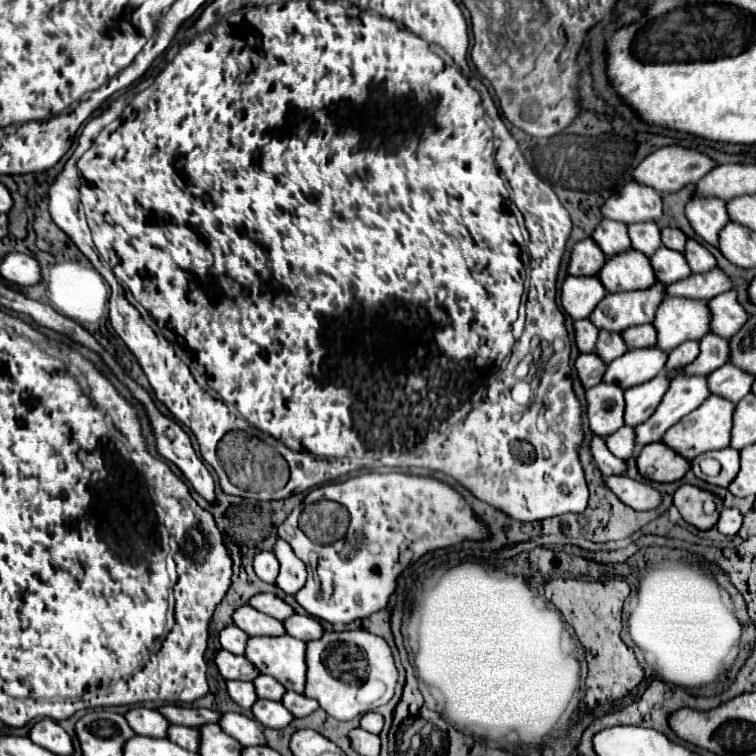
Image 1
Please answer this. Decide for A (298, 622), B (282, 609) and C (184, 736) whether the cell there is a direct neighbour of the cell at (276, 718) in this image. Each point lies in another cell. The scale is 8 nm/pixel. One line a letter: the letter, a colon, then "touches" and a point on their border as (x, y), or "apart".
A: apart
B: apart
C: apart

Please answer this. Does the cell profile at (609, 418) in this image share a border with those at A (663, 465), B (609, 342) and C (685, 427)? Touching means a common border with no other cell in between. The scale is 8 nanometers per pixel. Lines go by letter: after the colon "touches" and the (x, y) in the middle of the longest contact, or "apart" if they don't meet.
A: apart
B: apart
C: apart

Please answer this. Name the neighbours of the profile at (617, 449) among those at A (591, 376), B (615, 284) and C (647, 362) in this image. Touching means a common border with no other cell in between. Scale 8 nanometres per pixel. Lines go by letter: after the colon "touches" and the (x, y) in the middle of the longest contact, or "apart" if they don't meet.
A: apart
B: apart
C: apart

